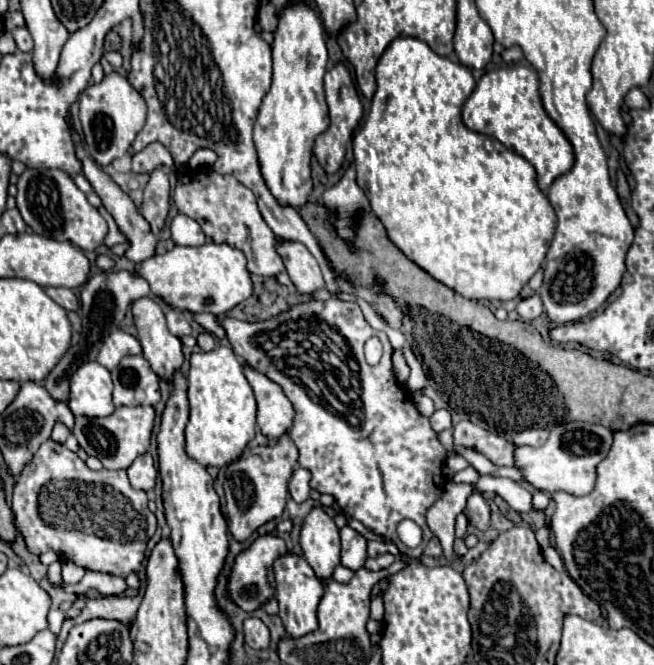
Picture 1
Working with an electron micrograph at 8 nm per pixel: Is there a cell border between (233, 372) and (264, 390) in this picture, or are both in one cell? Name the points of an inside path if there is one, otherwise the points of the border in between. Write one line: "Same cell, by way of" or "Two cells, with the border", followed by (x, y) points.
Two cells, with the border (244, 365), (245, 378), (249, 381), (256, 398), (257, 427)

